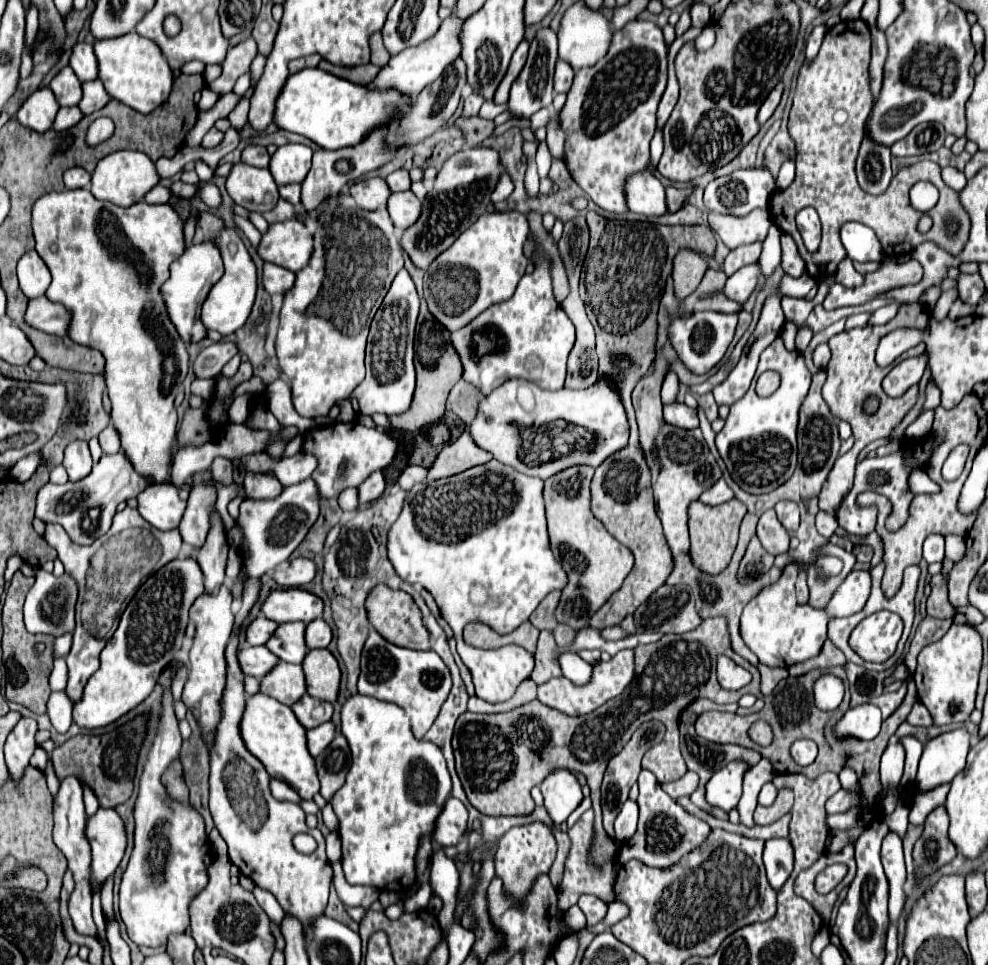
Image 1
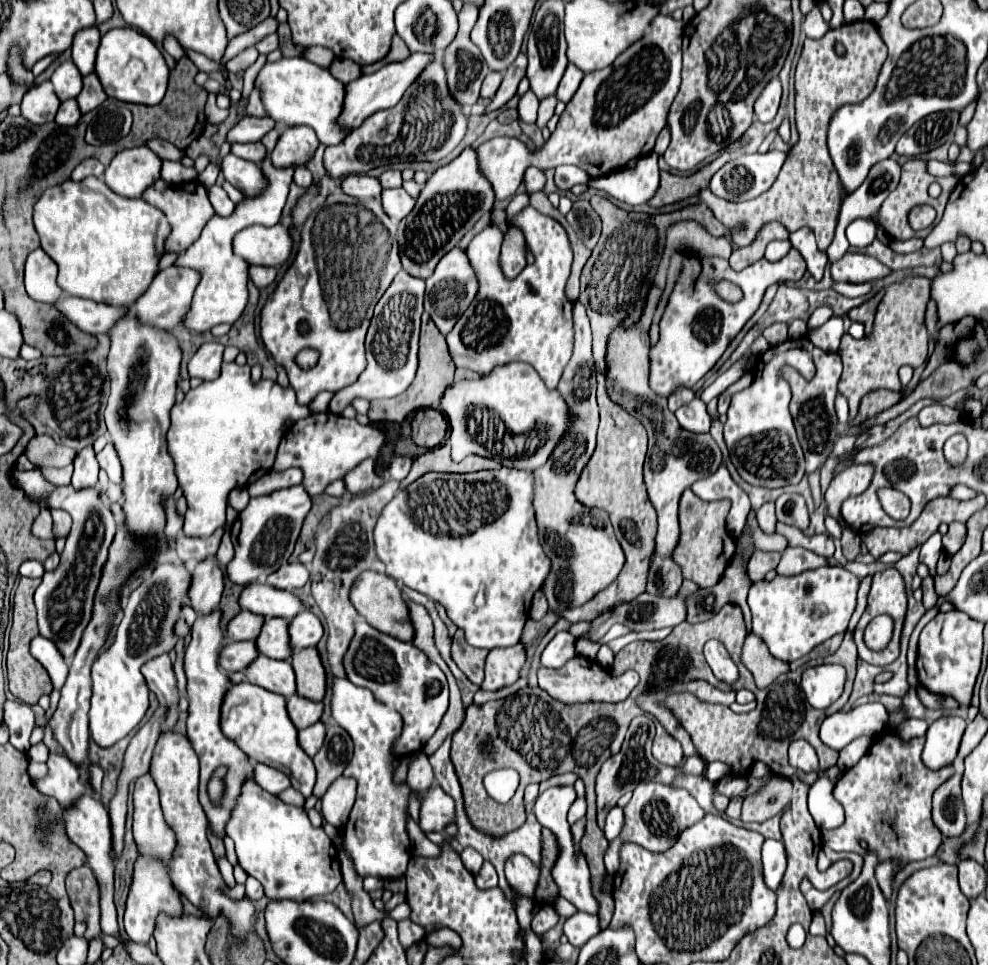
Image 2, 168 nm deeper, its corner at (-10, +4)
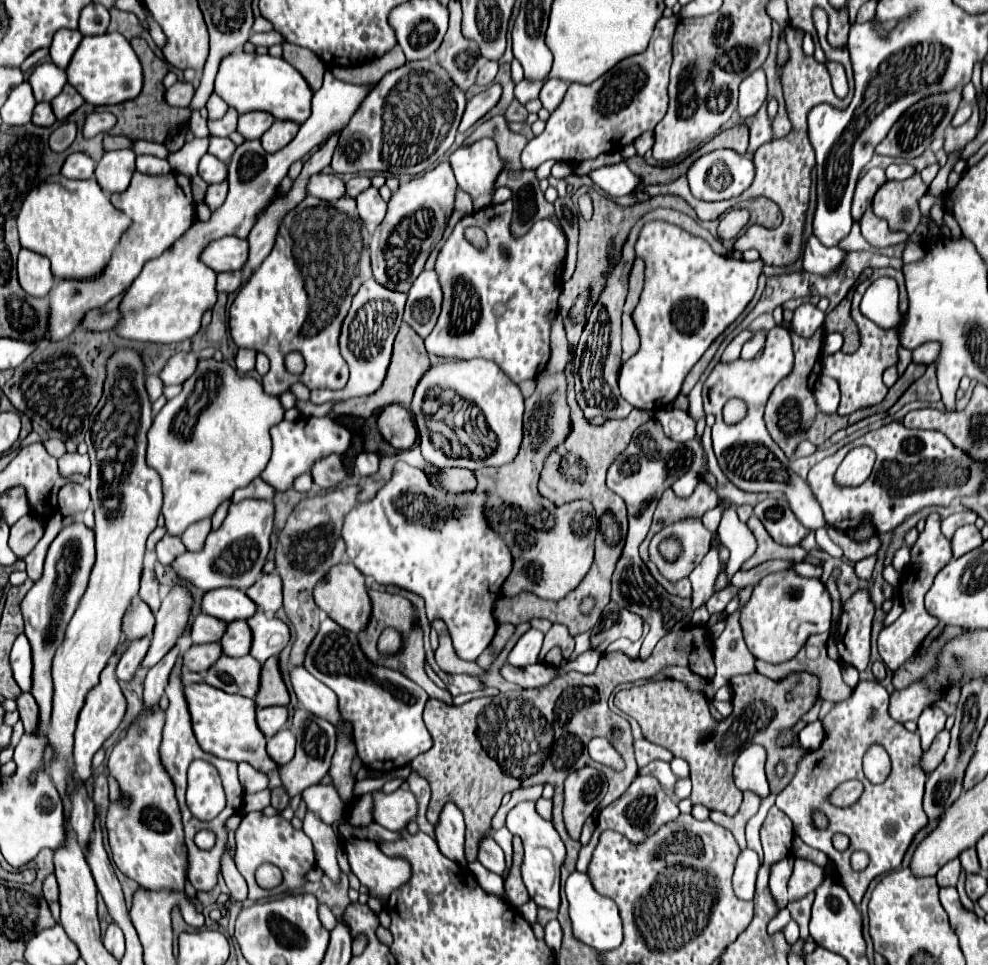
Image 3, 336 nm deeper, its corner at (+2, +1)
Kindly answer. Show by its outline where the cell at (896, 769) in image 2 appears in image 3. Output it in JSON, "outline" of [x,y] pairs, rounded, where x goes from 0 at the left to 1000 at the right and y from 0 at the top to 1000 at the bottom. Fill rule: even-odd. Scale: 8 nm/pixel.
{"outline":[[[869,706],[861,722],[847,726],[841,733],[841,737],[835,743],[831,743],[835,764],[829,776],[817,778],[815,784],[811,784],[807,793],[807,801],[803,803],[799,813],[786,824],[786,830],[784,830],[784,834],[793,842],[797,842],[797,847],[803,851],[803,859],[813,869],[813,874],[833,882],[845,894],[845,905],[849,907],[847,913],[857,921],[865,938],[871,936],[880,915],[888,907],[894,907],[912,898],[914,886],[924,865],[938,855],[938,845],[934,842],[934,836],[932,836],[934,813],[938,803],[928,793],[934,780],[930,772],[930,762],[920,760],[914,753],[914,749],[908,749],[906,745],[902,745],[898,731],[900,731],[900,718],[890,706]],[[884,770],[892,770],[904,791],[898,809],[892,813],[880,811],[871,799],[873,780]],[[859,807],[867,807],[873,811],[871,826],[859,836],[841,834],[837,830],[837,824],[847,813]],[[823,840],[831,840],[837,847],[839,855],[835,859],[829,859],[823,855],[823,847],[821,847]],[[845,863],[853,863],[859,867],[861,874],[855,882],[847,882],[843,878],[841,869]],[[863,882],[880,884],[882,894],[876,903],[867,905],[859,898],[859,888]]]}

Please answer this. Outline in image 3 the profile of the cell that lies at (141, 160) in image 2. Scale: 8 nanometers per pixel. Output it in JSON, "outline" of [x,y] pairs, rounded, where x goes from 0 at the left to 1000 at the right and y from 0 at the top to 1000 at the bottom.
{"outline":[[[133,154],[104,159],[96,175],[96,185],[106,200],[122,200],[131,194],[137,177],[137,159]]]}

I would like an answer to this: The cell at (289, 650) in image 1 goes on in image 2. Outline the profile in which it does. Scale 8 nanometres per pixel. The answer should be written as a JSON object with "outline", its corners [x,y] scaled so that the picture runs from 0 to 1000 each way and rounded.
{"outline":[[[270,640],[264,657],[260,659],[260,672],[264,678],[280,684],[295,684],[295,661],[290,661],[290,645],[286,640]]]}

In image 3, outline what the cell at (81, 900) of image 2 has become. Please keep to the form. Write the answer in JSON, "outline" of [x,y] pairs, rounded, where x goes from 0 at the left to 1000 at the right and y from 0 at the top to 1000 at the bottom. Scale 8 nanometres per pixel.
{"outline":[[[50,907],[46,913],[44,913],[44,927],[50,936],[50,942],[54,946],[54,951],[60,955],[61,953],[61,938],[60,938],[60,921],[58,921],[58,911],[54,907]]]}

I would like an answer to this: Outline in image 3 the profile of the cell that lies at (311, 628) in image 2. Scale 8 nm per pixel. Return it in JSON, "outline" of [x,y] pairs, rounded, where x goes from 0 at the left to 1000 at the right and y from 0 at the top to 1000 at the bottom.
{"outline":[[[260,633],[258,639],[252,639],[250,648],[256,660],[254,681],[258,681],[262,687],[280,679],[293,664],[293,650],[278,639],[270,639],[266,633]]]}

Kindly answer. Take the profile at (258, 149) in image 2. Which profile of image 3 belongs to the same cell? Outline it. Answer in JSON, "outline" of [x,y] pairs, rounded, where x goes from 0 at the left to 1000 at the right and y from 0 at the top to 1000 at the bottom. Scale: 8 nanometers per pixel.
{"outline":[[[214,142],[212,144],[212,159],[218,161],[220,165],[232,167],[236,156],[238,156],[238,148],[234,144],[226,144],[226,142]]]}

